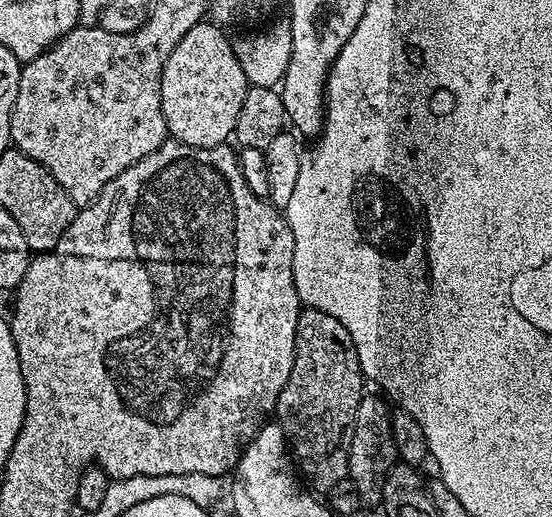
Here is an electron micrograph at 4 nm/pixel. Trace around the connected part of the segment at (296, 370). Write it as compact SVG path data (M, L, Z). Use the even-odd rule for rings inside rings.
M304 308L297 319L293 371L289 371L289 383L285 383L277 399L273 417L283 428L283 435L287 438L298 472L304 478L307 476L316 485L316 490L329 491L337 483L348 480L349 447L355 426L357 403L361 403L365 396L363 385L365 386L363 368L357 359L357 347L353 347L353 339L349 339L349 331L345 331L345 327L341 327L341 323L333 319L333 315Z

